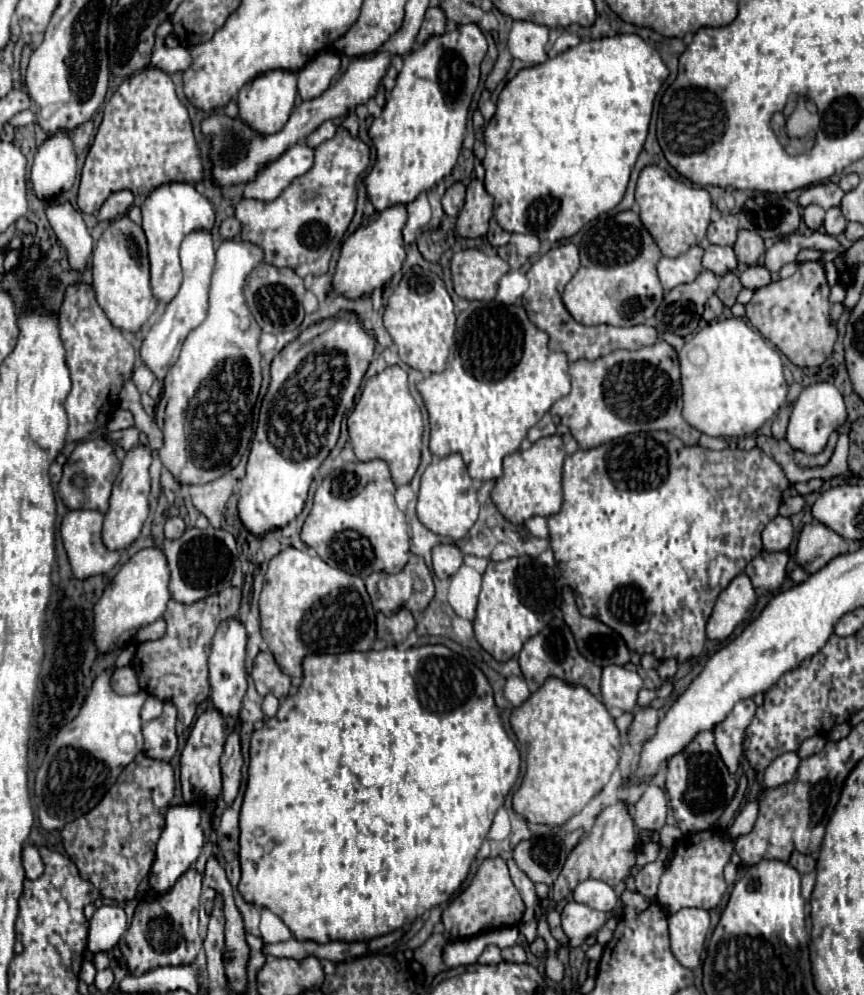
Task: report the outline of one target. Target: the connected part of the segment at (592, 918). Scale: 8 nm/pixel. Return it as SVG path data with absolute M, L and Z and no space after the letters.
M569 902L561 912L561 926L569 936L569 946L579 946L589 934L597 932L607 922L605 912L597 912L579 902Z

